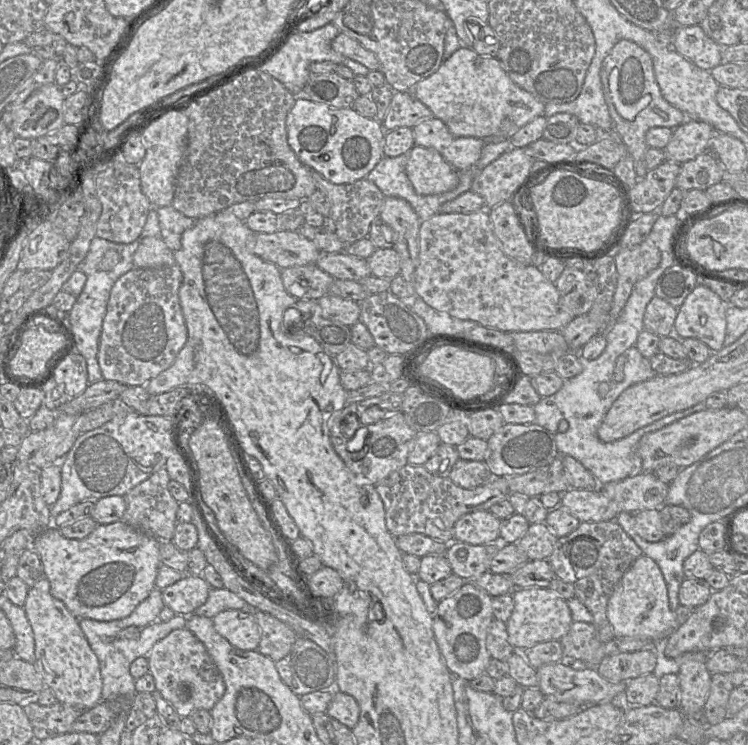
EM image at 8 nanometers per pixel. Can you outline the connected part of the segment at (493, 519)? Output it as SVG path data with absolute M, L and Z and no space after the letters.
M489 510L467 513L461 516L454 525L454 541L472 545L499 542L501 522L502 520Z

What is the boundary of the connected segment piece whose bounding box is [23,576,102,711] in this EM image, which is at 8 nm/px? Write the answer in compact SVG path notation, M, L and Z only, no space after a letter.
M44 576L29 588L23 608L34 634L34 666L45 687L53 691L58 702L83 711L94 707L102 700L100 665L80 627L79 619L51 594L49 581Z

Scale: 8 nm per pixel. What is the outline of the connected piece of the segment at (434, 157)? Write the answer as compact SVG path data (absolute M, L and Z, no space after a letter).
M415 145L408 152L406 174L418 195L453 190L459 183L458 172L434 149Z

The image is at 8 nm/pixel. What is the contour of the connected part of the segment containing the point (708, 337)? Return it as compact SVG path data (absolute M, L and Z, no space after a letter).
M698 284L679 307L674 329L680 339L698 339L712 352L720 351L726 336L727 308L727 302L708 287Z

